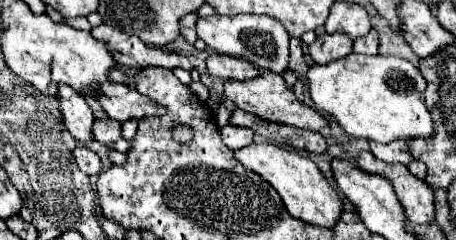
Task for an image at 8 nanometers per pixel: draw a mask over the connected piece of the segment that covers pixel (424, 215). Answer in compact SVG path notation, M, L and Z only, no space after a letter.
M362 151L356 157L356 165L372 175L386 177L400 205L406 211L406 217L414 223L432 223L434 221L434 193L432 189L418 177L414 177L406 165L402 163L382 163L370 155L370 151Z

